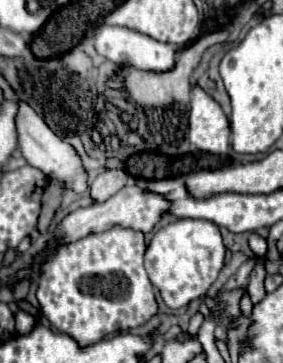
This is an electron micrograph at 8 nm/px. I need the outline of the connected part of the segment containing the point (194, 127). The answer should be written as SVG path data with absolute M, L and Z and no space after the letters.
M195 87L191 91L191 115L189 115L188 139L199 151L213 155L229 153L229 119L221 105L213 101L205 91Z

